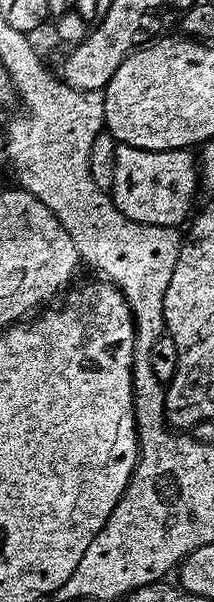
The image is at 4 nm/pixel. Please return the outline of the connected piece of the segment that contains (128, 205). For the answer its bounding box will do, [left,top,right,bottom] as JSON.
[109,145,197,227]

